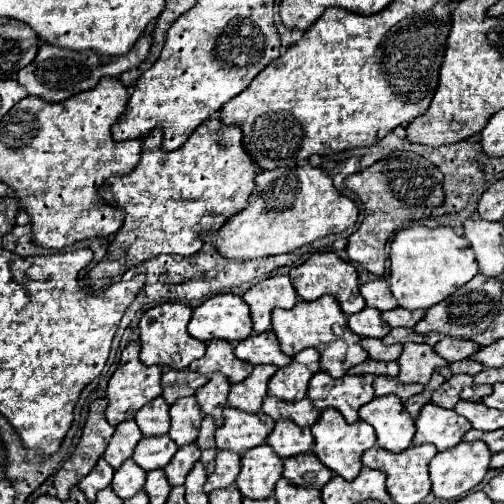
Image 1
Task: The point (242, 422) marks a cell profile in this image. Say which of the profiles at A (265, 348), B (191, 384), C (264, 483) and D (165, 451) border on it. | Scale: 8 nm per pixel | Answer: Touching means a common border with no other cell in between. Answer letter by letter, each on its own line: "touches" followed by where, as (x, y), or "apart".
A: apart
B: apart
C: touches (253, 447)
D: apart

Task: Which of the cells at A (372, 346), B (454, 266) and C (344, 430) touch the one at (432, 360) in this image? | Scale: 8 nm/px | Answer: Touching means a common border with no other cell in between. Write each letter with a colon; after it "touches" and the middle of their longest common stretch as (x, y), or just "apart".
A: touches (401, 353)
B: apart
C: apart

